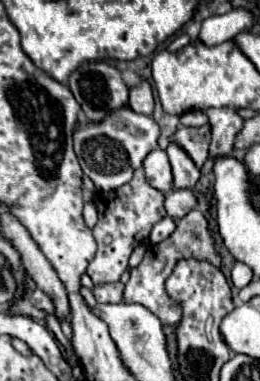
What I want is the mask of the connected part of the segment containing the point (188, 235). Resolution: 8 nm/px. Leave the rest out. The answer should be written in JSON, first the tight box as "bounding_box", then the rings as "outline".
{"bounding_box":[124,210,222,324],"outline":[[[192,210],[188,216],[178,220],[176,230],[170,234],[168,240],[164,240],[162,244],[148,246],[140,266],[130,270],[130,280],[124,286],[124,300],[146,306],[150,312],[154,312],[162,320],[162,324],[178,324],[182,320],[182,306],[180,306],[180,302],[176,302],[174,298],[168,296],[164,282],[172,274],[174,266],[184,258],[206,260],[206,262],[210,262],[214,266],[222,264],[222,258],[220,258],[220,254],[216,250],[214,236],[210,232],[210,224],[208,224],[206,216],[200,210]]]}

